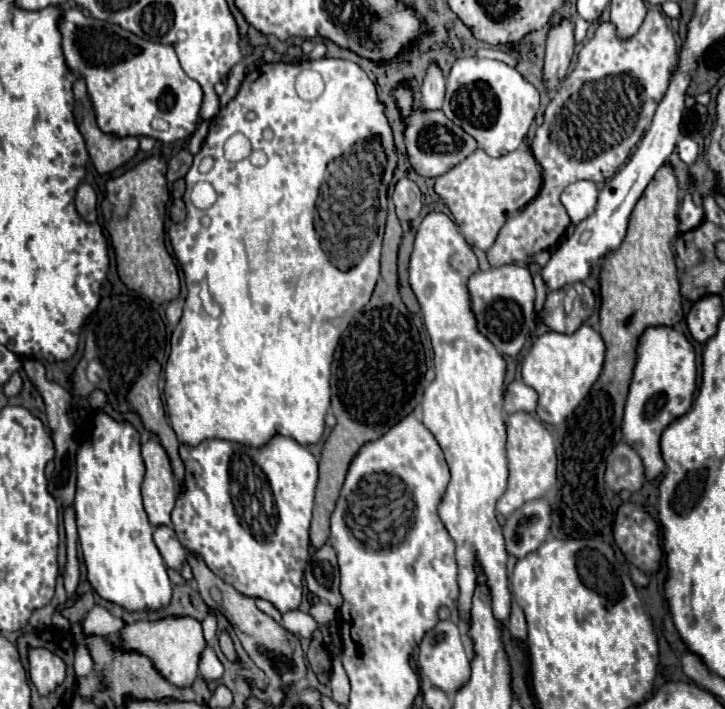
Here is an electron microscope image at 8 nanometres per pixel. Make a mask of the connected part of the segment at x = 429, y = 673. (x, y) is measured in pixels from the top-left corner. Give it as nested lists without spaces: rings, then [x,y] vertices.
[[[439,620],[437,626],[423,636],[423,642],[419,646],[421,674],[427,676],[433,686],[443,688],[445,692],[455,692],[455,688],[459,688],[459,684],[463,684],[463,680],[467,680],[467,676],[471,674],[467,664],[469,664],[469,656],[465,652],[459,628],[451,620]]]

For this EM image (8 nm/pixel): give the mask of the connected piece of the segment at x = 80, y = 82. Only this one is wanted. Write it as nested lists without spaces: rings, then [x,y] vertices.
[[[77,78],[73,88],[75,88],[75,120],[87,142],[91,162],[95,164],[97,172],[101,172],[101,174],[111,172],[113,168],[125,164],[129,158],[135,156],[135,152],[139,148],[139,138],[137,136],[119,138],[115,134],[101,132],[97,126],[97,120],[95,120],[93,104],[87,96],[85,80]]]

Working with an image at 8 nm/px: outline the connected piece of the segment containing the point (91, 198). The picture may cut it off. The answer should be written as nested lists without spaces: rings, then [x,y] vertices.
[[[81,184],[79,190],[77,190],[77,196],[75,196],[75,206],[77,206],[77,212],[79,216],[93,224],[97,220],[97,198],[95,198],[95,192],[89,184]]]

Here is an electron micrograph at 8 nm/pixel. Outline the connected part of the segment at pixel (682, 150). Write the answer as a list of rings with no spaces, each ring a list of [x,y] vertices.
[[[684,135],[683,140],[677,144],[679,157],[685,164],[695,164],[697,160],[697,154],[699,154],[699,148],[697,148],[697,142],[690,135]]]

